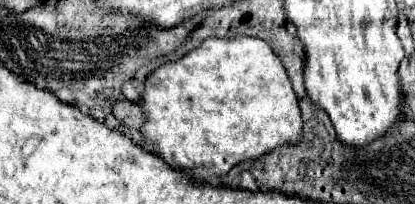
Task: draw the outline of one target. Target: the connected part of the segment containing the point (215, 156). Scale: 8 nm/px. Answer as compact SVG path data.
M248 36L232 40L206 38L178 62L168 62L152 70L144 80L140 108L144 116L140 128L144 146L168 166L198 182L206 182L210 176L224 176L234 164L258 158L276 146L298 142L302 134L298 100L280 58L264 40Z

